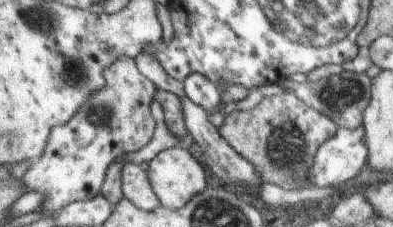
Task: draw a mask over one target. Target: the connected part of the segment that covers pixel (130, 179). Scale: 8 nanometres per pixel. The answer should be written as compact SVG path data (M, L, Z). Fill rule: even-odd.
M126 164L123 175L124 197L131 200L141 210L156 210L160 205L159 196L151 186L150 176L140 164Z

